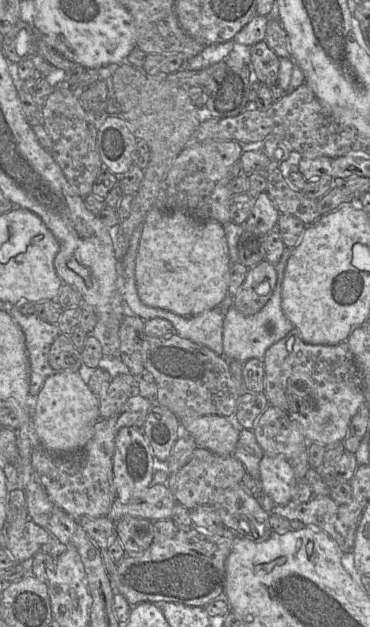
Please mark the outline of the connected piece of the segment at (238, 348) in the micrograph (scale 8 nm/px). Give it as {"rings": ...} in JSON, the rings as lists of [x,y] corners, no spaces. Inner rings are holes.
{"rings":[[[285,247],[282,256],[275,265],[277,280],[274,292],[265,306],[256,314],[245,316],[233,306],[224,315],[223,325],[223,356],[227,360],[236,360],[245,363],[247,360],[257,358],[263,360],[267,349],[287,336],[294,328],[293,324],[285,317],[281,306],[281,289],[287,260],[291,255],[291,249]],[[267,324],[274,324],[273,333],[266,330]]]}

